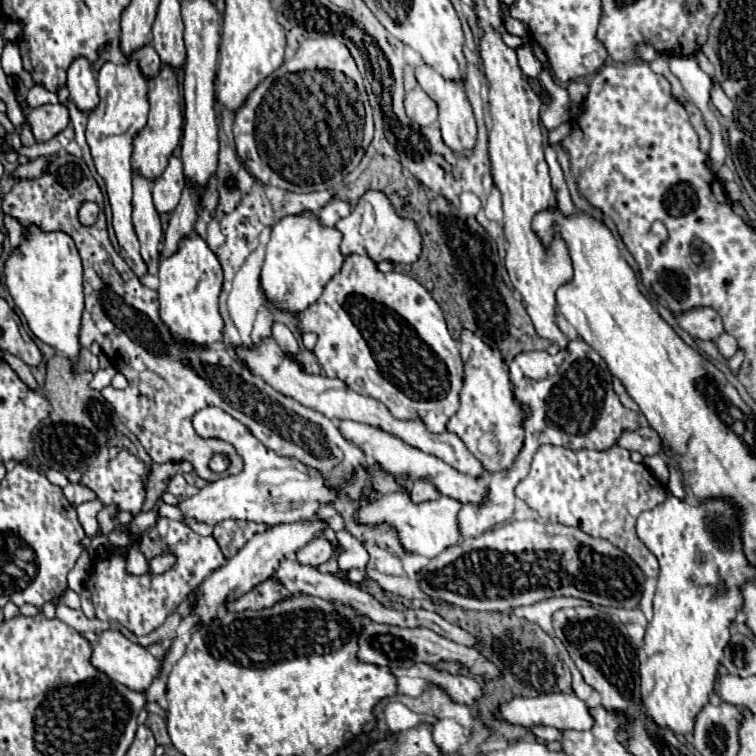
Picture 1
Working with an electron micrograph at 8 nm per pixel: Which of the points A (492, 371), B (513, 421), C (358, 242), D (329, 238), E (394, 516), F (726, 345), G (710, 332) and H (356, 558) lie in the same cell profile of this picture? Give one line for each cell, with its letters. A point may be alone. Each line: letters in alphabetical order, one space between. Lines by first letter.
A B
C
D
E
F
G
H

